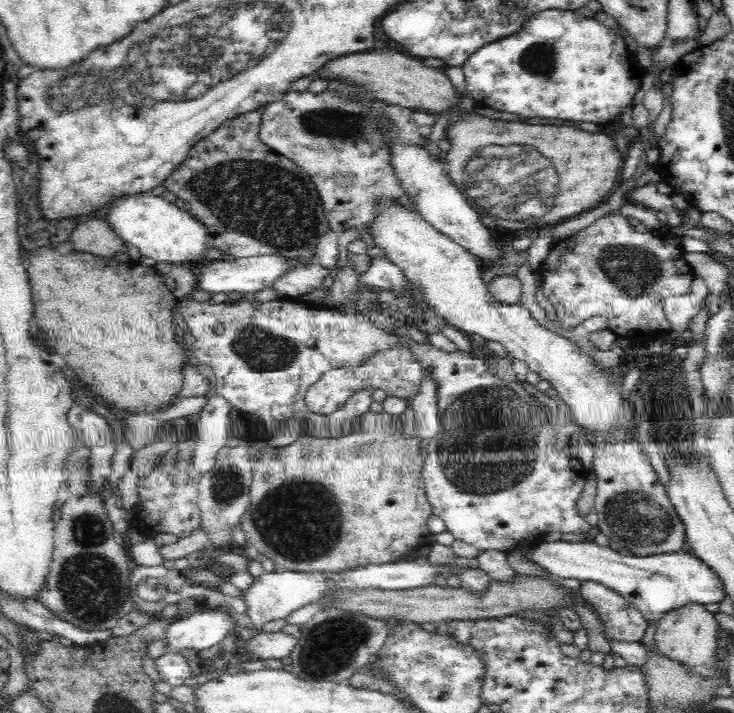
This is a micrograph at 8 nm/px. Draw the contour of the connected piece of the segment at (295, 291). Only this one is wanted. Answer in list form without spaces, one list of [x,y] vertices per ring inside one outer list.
[[[315,263],[309,267],[293,269],[286,276],[278,278],[272,287],[276,288],[283,298],[291,298],[296,301],[302,295],[324,287],[324,280],[333,273],[332,270]]]

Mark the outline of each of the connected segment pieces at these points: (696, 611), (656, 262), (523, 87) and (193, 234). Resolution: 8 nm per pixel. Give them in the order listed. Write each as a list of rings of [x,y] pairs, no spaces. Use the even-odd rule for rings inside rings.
[[[684,604],[684,607],[666,612],[659,620],[655,632],[655,644],[662,654],[670,657],[700,678],[710,678],[717,675],[715,670],[715,648],[717,647],[718,623],[713,614],[706,610],[704,604]]]
[[[617,210],[596,218],[588,228],[558,240],[542,262],[539,274],[543,280],[543,293],[552,304],[557,320],[566,330],[574,330],[592,316],[605,316],[609,320],[610,331],[618,334],[618,337],[636,341],[640,336],[660,332],[668,334],[671,330],[663,309],[663,300],[690,294],[695,276],[683,256],[674,235],[670,236],[667,231],[662,230],[656,230],[654,234],[650,234],[650,231],[648,234],[638,234],[630,226],[628,217]]]
[[[551,9],[524,20],[512,36],[492,41],[476,50],[464,64],[463,73],[468,95],[480,102],[487,112],[494,109],[523,119],[562,118],[572,123],[586,121],[606,126],[619,120],[624,108],[632,102],[646,71],[613,29],[575,11]]]
[[[148,192],[117,197],[112,200],[112,210],[106,222],[122,240],[134,244],[142,257],[173,264],[186,262],[194,265],[209,261],[206,252],[212,245],[208,243],[208,227],[204,227],[190,211],[180,209],[162,196],[154,196]]]

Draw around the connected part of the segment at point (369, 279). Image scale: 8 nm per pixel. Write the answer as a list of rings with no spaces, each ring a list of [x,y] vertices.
[[[373,259],[370,269],[359,277],[360,285],[390,289],[392,292],[408,292],[412,283],[392,261],[386,259]]]

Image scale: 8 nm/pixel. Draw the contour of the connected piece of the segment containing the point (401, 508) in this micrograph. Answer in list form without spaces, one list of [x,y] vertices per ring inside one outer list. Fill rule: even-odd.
[[[367,412],[360,416],[348,435],[329,438],[315,438],[300,435],[296,441],[288,446],[268,447],[262,450],[260,460],[253,467],[253,484],[250,490],[251,504],[244,514],[239,526],[240,531],[248,539],[248,548],[252,555],[259,554],[268,560],[272,560],[278,571],[290,570],[292,572],[340,572],[364,565],[394,563],[402,554],[412,554],[414,550],[429,549],[434,543],[434,536],[430,533],[427,520],[433,515],[422,477],[423,456],[419,450],[419,436],[404,436],[404,422],[400,416],[392,416],[386,412],[378,414]],[[320,498],[330,498],[332,508],[320,508],[314,504],[320,504]]]

